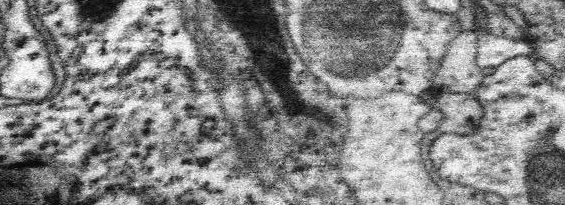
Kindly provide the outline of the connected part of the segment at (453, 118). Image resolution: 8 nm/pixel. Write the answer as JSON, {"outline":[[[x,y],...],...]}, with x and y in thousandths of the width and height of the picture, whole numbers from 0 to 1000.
{"outline":[[[779,454],[772,463],[770,537],[782,546],[775,629],[752,654],[747,727],[752,751],[761,707],[782,654],[835,659],[846,639],[857,571],[857,527],[839,463],[827,454]]]}

